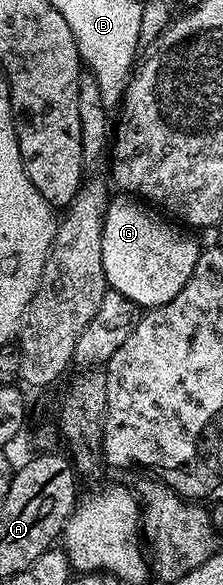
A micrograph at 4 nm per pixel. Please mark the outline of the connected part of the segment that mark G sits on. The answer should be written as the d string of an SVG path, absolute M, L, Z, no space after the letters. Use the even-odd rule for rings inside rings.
M124 192L115 195L107 203L102 230L102 265L105 268L107 285L112 291L124 294L140 308L150 310L164 305L180 293L182 286L192 276L201 246L185 232L186 229L159 215L144 201Z

